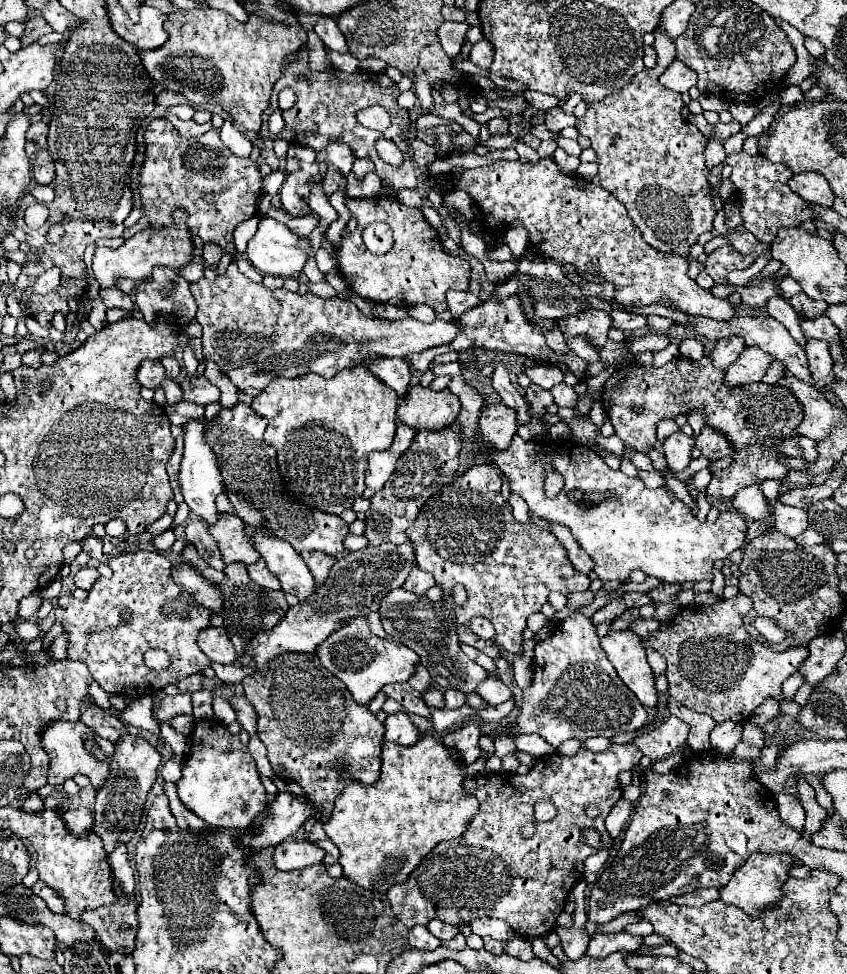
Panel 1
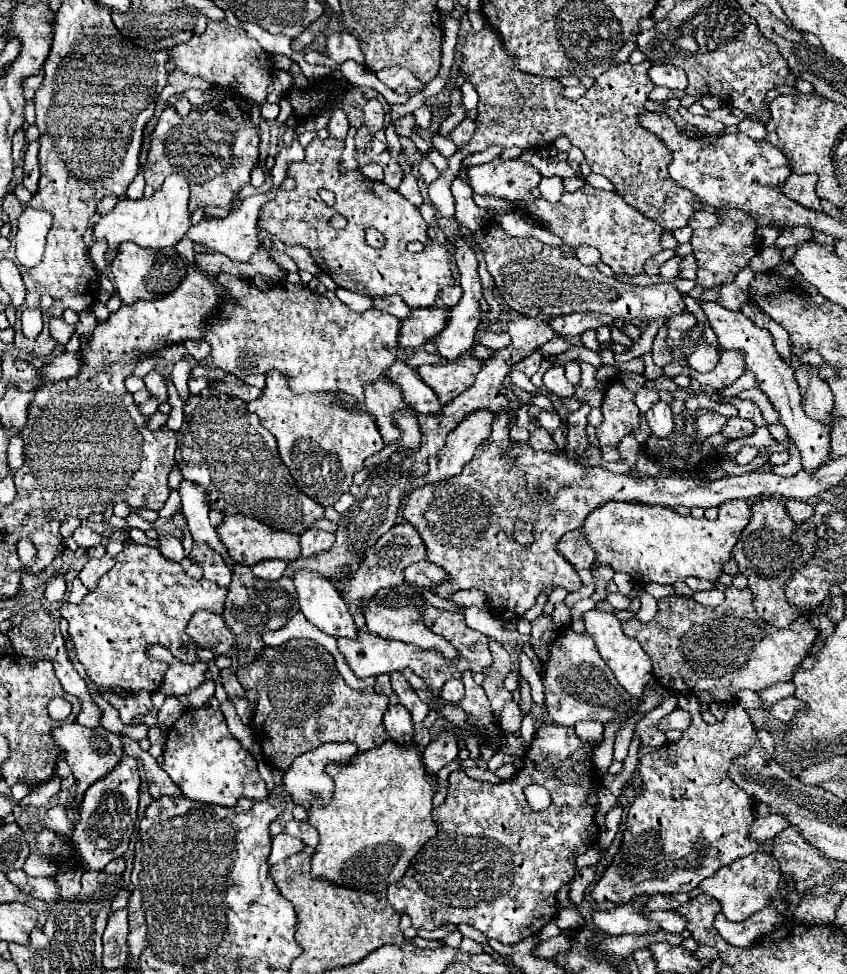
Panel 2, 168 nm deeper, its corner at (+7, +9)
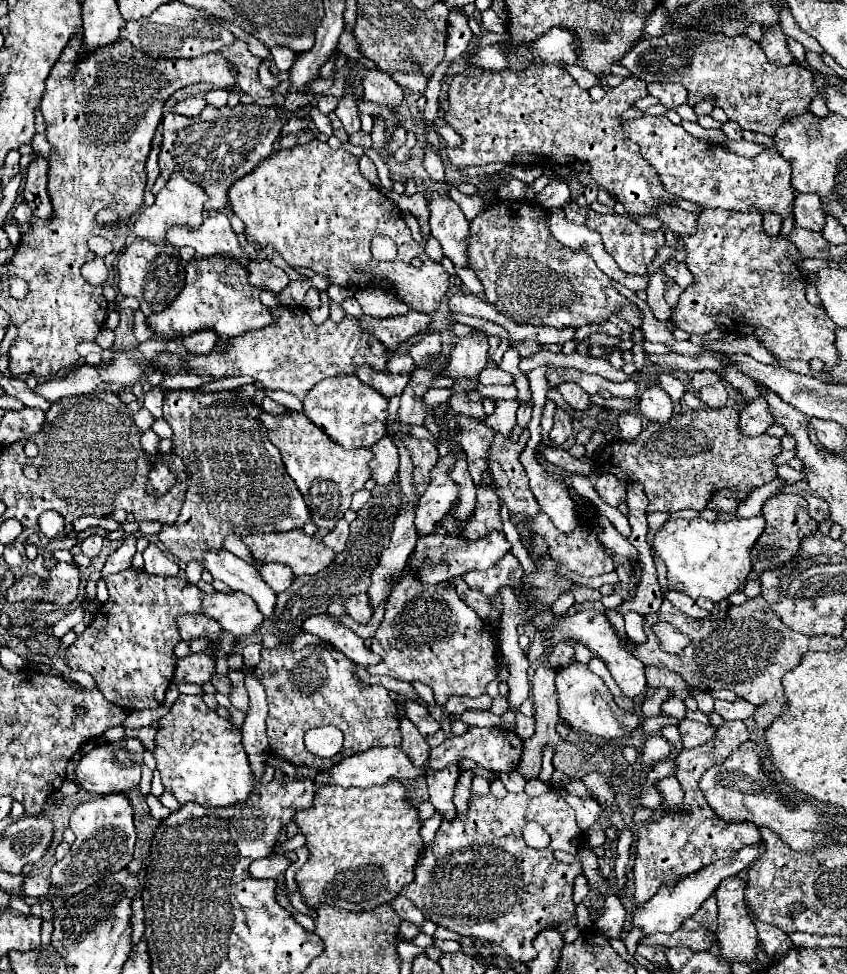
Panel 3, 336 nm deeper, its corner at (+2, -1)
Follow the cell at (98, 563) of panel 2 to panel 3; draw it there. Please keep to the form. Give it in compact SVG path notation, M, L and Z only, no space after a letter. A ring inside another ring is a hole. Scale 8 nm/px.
M127 537L127 539L121 543L121 547L117 547L117 549L109 555L109 559L107 559L107 563L105 563L101 575L119 573L119 571L129 569L133 555L135 555L135 537Z

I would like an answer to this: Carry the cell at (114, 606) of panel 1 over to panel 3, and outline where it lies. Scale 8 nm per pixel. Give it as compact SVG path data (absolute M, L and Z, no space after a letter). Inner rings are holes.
M125 569L103 577L103 581L109 589L109 601L97 609L89 627L65 651L63 661L71 669L87 671L103 697L127 711L157 709L163 703L177 663L173 647L181 639L175 623L177 615L203 613L235 637L255 633L265 621L249 595L207 595L181 577L157 577L145 571Z

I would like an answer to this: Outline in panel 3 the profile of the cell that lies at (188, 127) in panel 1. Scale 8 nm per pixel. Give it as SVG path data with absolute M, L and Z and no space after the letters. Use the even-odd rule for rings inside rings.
M195 95L195 97L187 97L185 101L177 103L177 105L173 107L173 111L175 111L175 113L179 113L179 115L197 117L197 115L203 111L203 107L205 107L205 105L207 105L205 97L203 97L203 95Z

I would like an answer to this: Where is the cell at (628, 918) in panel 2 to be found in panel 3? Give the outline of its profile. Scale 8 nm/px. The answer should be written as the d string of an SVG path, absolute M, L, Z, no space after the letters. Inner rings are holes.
M751 845L751 847L743 847L741 851L737 851L731 859L723 859L719 863L711 863L707 867L703 867L703 871L697 871L695 875L687 875L687 879L679 879L679 883L675 883L675 887L661 887L655 897L651 897L647 903L643 903L643 907L639 907L635 911L633 917L633 925L641 927L645 931L645 935L653 935L653 933L675 933L681 923L695 915L701 907L701 903L705 899L709 899L713 895L713 891L719 887L719 883L727 877L735 877L741 871L749 869L751 863L755 861L755 857L759 857L759 845Z

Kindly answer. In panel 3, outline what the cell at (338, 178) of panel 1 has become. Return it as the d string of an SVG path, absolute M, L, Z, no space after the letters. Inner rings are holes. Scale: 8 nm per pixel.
M311 139L305 145L295 145L289 149L279 149L263 163L255 165L247 177L239 179L227 191L229 207L245 223L247 241L253 247L271 245L291 267L307 267L315 273L323 273L331 283L337 285L355 285L367 287L373 283L391 285L397 295L415 311L431 313L439 307L439 301L445 297L449 287L449 273L435 261L425 255L425 249L411 237L409 227L405 225L401 211L391 203L377 187L373 187L361 173L357 157L345 153L343 149L331 149L319 139ZM375 235L387 235L397 245L397 257L393 261L377 261L371 255L371 239ZM419 257L423 265L419 269L411 267L411 259Z

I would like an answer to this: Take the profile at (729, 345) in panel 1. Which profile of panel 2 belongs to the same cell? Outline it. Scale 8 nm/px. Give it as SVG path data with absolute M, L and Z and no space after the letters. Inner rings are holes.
M700 343L700 345L694 347L694 353L688 357L688 363L690 363L692 369L704 373L704 371L714 369L714 365L718 363L718 359L720 359L720 353L718 353L716 347Z

